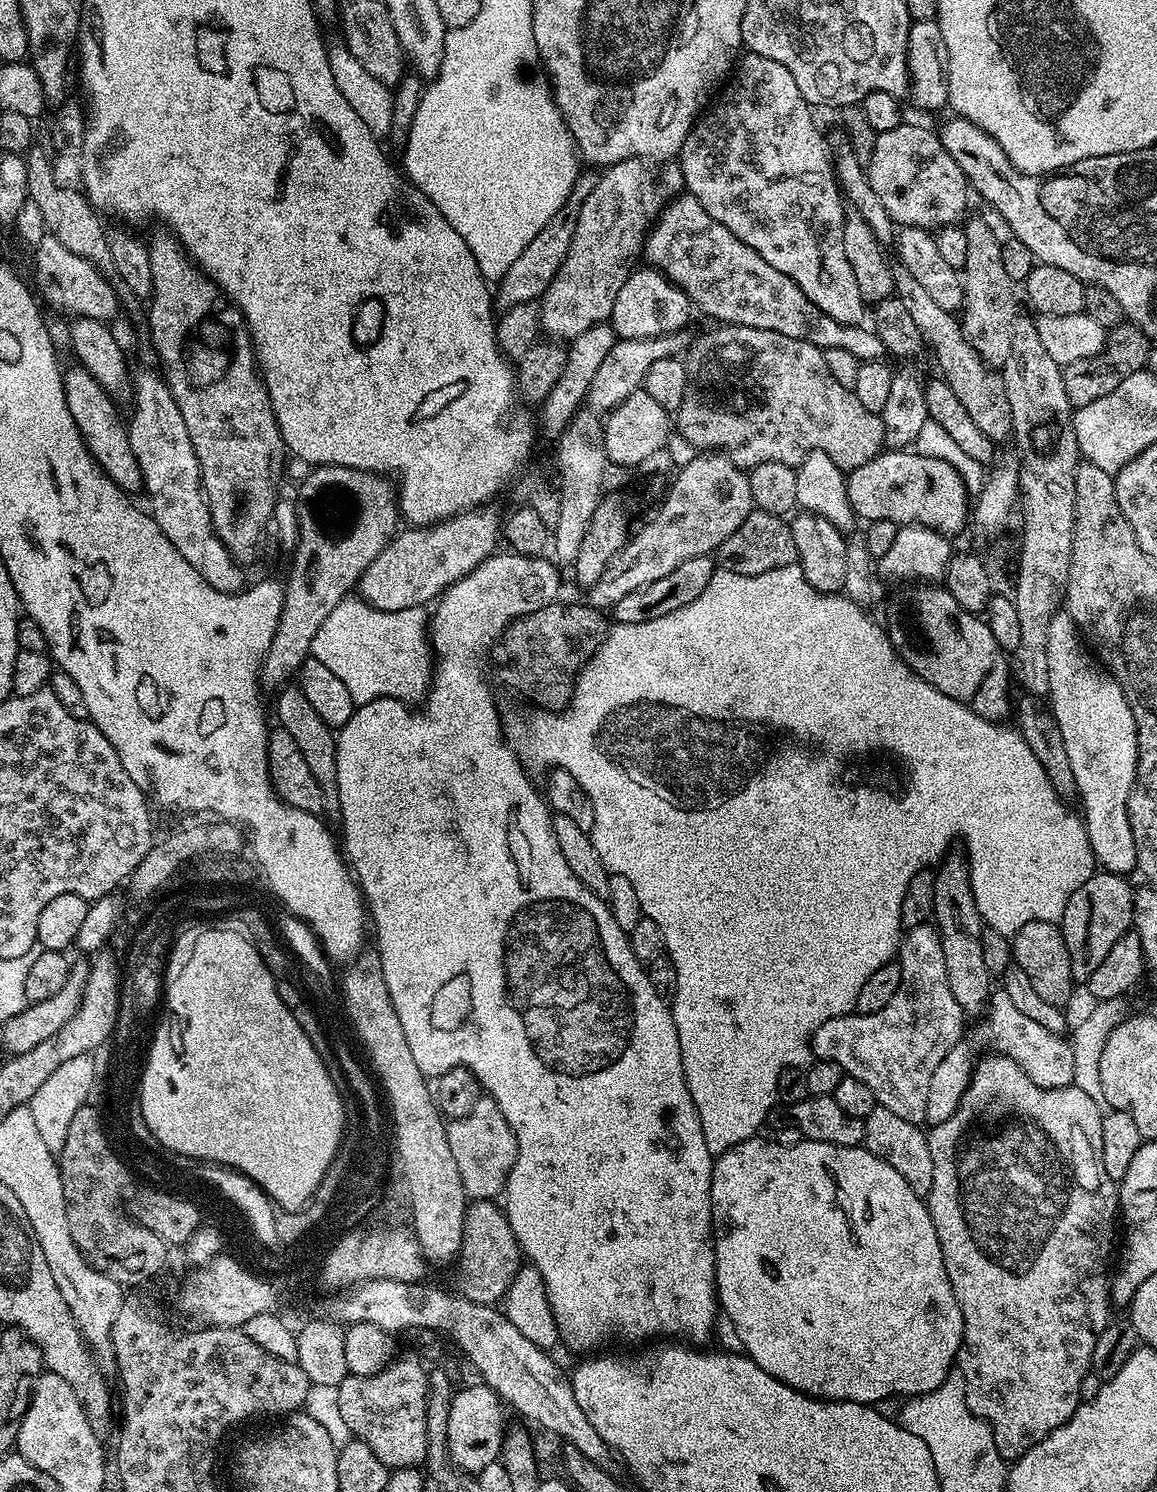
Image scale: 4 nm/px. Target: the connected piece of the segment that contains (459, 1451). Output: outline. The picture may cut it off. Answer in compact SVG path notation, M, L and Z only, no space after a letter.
M476 1384L462 1389L461 1392L459 1389L453 1395L446 1422L448 1459L465 1474L478 1474L486 1466L499 1461L500 1447L506 1431L506 1423L500 1417L492 1416L492 1408L501 1407L500 1395L493 1388Z

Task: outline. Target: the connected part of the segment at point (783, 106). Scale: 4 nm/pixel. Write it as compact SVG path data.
M751 54L741 55L730 79L723 85L722 91L715 97L715 100L711 107L692 125L692 131L688 133L686 142L680 148L678 163L684 175L687 195L698 198L702 210L706 210L706 214L710 214L710 218L714 218L714 222L722 222L722 226L726 226L726 230L730 230L730 234L734 234L734 238L746 242L746 246L750 246L755 252L762 254L762 258L766 258L766 262L770 262L770 266L774 266L774 270L782 270L782 274L791 278L802 290L802 294L806 294L806 298L834 322L863 325L866 305L862 294L858 294L858 282L854 282L854 270L850 270L850 262L846 262L846 249L842 247L842 226L846 206L840 187L836 183L834 160L830 155L830 148L824 145L824 136L820 133L815 118L812 117L813 109L806 102L806 98L802 98L802 90L798 90L793 76L790 75L790 70L786 70L786 66L773 62L770 58Z

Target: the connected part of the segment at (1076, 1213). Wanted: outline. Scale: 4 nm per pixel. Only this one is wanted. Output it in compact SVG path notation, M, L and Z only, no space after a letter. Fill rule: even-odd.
M997 1054L989 1055L985 1060L984 1057L977 1059L975 1067L972 1069L972 1077L968 1083L968 1088L962 1094L960 1105L954 1110L954 1114L951 1114L950 1118L941 1124L931 1125L928 1132L930 1158L934 1158L934 1186L926 1197L926 1203L930 1218L934 1222L934 1230L938 1234L938 1246L942 1246L942 1262L946 1262L946 1274L950 1278L950 1286L954 1290L954 1298L958 1298L958 1310L962 1310L964 1341L961 1342L960 1352L956 1355L956 1364L962 1374L962 1378L966 1382L966 1406L972 1411L974 1416L982 1418L990 1426L990 1430L994 1434L994 1442L1003 1456L1006 1458L1019 1458L1023 1452L1030 1450L1038 1442L1042 1442L1042 1438L1046 1438L1054 1430L1058 1430L1058 1426L1066 1423L1082 1403L1080 1391L1084 1388L1084 1379L1090 1376L1094 1342L1098 1342L1098 1334L1102 1334L1102 1330L1110 1322L1110 1315L1108 1316L1108 1308L1110 1309L1110 1271L1108 1272L1108 1259L1112 1256L1112 1239L1116 1236L1116 1228L1118 1232L1120 1194L1117 1181L1112 1180L1110 1174L1106 1174L1106 1166L1102 1166L1102 1122L1104 1121L1104 1112L1094 1102L1094 1098L1090 1098L1090 1094L1085 1094L1083 1090L1078 1090L1075 1086L1067 1088L1043 1088L1038 1086L1034 1082L1030 1082L1030 1078L1026 1078L1022 1066L1018 1066L1010 1057Z

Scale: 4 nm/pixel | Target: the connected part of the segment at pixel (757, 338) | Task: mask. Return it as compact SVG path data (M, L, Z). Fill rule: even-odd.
M725 324L713 328L716 328L713 332L708 332L705 336L698 337L693 344L691 341L687 345L686 353L688 352L688 356L686 355L684 365L686 366L688 385L682 406L674 413L675 431L680 433L682 438L686 438L687 442L692 443L697 450L711 450L713 453L723 454L734 466L745 470L750 470L762 462L780 462L797 466L812 451L824 451L840 469L851 470L870 462L885 447L882 418L879 414L866 410L866 406L862 406L862 402L858 402L858 398L852 393L852 390L846 389L830 374L821 349L805 340L786 338L786 334L778 334L774 330L758 330L737 324Z

